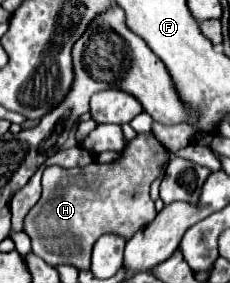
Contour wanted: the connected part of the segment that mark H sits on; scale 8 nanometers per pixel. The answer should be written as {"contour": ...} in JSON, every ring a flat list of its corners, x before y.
{"contour":[[138,133,128,141,118,159,108,165,90,163,86,167,62,169,46,167,42,175,42,197,26,215,24,233,32,239,32,253,46,263,90,267,90,253,96,239,104,233,118,233,130,239,138,227,150,223,156,215,150,199,150,183,158,177,160,165,168,159,168,151,150,133]]}

